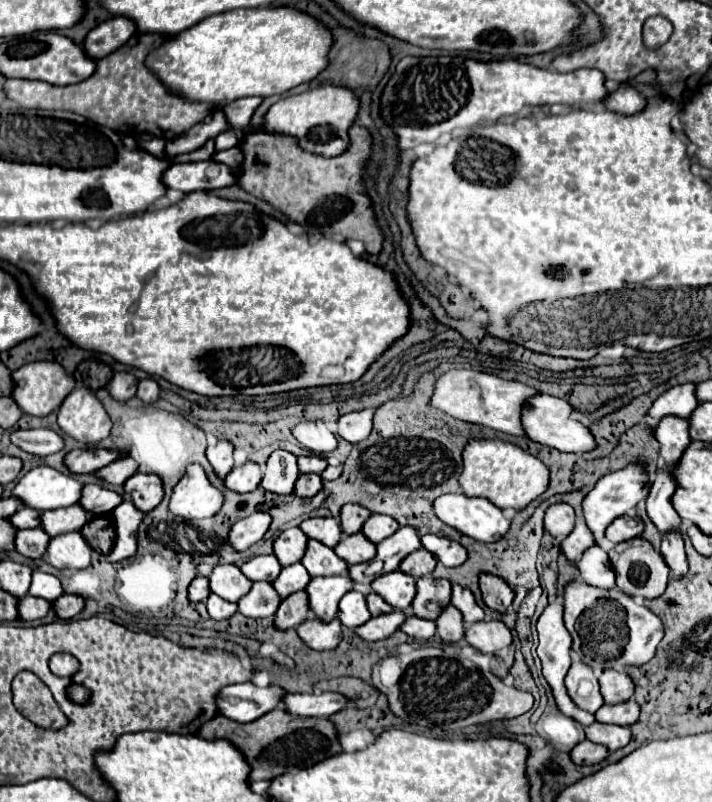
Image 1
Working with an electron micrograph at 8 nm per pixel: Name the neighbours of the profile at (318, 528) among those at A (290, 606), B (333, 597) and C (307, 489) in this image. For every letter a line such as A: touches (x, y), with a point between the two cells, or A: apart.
A: apart
B: apart
C: apart

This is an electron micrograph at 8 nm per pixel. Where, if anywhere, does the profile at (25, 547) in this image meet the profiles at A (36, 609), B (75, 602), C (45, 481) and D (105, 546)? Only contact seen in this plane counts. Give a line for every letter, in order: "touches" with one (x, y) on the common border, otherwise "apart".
A: apart
B: apart
C: apart
D: apart

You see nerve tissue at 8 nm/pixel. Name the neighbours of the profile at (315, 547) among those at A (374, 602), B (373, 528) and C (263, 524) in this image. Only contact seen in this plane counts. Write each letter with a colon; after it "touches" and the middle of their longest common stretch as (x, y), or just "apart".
A: apart
B: apart
C: apart

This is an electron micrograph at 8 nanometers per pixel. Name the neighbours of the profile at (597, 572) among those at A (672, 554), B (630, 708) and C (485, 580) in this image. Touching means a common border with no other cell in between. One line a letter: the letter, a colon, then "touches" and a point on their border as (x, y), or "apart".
A: apart
B: apart
C: apart

